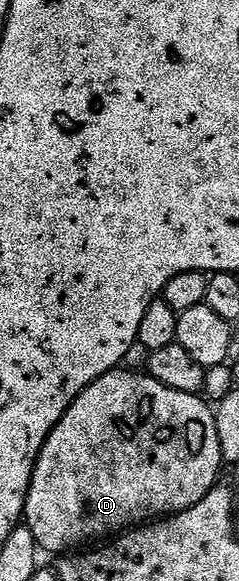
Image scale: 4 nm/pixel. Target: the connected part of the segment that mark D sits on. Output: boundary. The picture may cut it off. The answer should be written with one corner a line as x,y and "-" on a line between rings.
117,368
111,370
109,374
103,374
101,378
94,380
94,384
90,384
78,395
74,404
70,404
70,408
62,416
62,420
58,420
58,424
50,432
50,436
38,456
36,467
32,473
32,483
28,489
28,499
24,505
23,521
30,528
30,532
34,532
34,540
43,553
45,550
48,554
60,556
73,548
83,547
80,545
90,541
91,538
105,537
104,539
107,539
109,536
119,535
137,524
144,524
149,520
159,519
161,516
179,514
180,511
188,510
194,504
198,504
198,500
205,498
212,491
212,487
217,485
219,478
216,477
220,474
222,459
213,407
200,394
178,392
174,388
166,388
166,384
162,384
158,380
149,378
147,373
135,374
132,370
124,369

